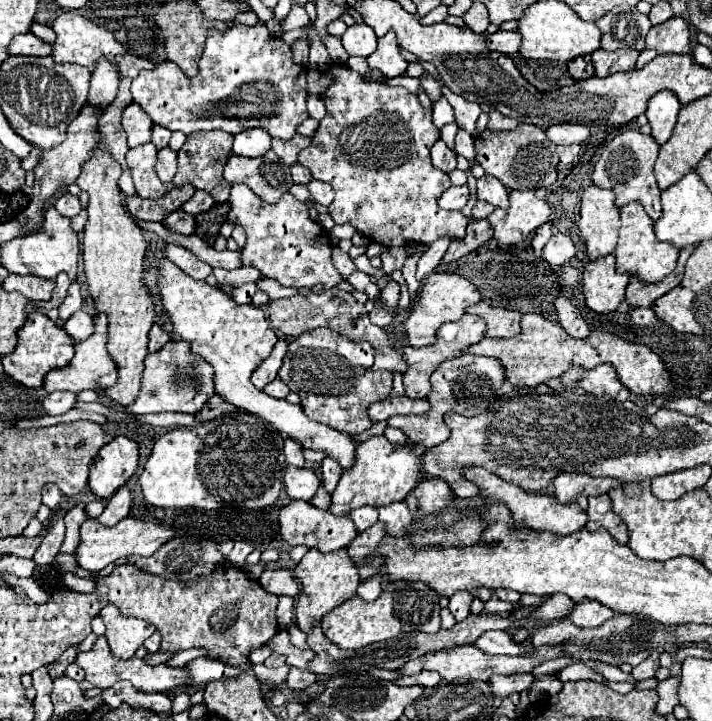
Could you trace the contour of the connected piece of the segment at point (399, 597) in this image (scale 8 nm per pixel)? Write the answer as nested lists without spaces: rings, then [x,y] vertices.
[[[393,583],[381,597],[373,603],[361,601],[361,597],[353,597],[327,613],[321,619],[323,635],[335,643],[341,649],[361,649],[369,643],[377,641],[387,641],[391,637],[397,637],[403,631],[425,631],[425,633],[437,633],[441,629],[439,623],[439,597],[429,589],[427,585],[421,583]]]

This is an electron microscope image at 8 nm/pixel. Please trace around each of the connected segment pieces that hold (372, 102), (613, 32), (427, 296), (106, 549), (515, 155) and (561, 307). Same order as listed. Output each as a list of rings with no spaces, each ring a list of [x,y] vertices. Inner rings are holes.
[[[333,65],[333,85],[321,95],[327,115],[323,117],[313,145],[301,151],[299,163],[305,165],[313,179],[329,183],[335,191],[335,201],[329,205],[335,223],[351,223],[359,233],[385,247],[403,247],[411,243],[433,243],[439,237],[465,237],[467,219],[461,211],[443,211],[437,201],[451,187],[447,173],[439,171],[431,163],[431,147],[439,139],[439,129],[431,123],[431,111],[427,111],[417,95],[405,87],[387,87],[381,83],[365,83],[359,73],[345,65]]]
[[[619,7],[607,13],[597,21],[597,27],[603,33],[601,49],[617,51],[617,49],[645,49],[645,35],[651,29],[651,21],[647,15],[639,13],[635,7]]]
[[[431,273],[419,291],[419,297],[413,301],[409,317],[405,319],[405,327],[403,327],[403,343],[409,347],[425,347],[431,345],[435,341],[435,333],[439,329],[441,323],[447,321],[457,321],[459,317],[465,315],[465,311],[479,303],[481,295],[477,293],[477,289],[463,279],[457,273]]]
[[[125,517],[113,527],[105,527],[97,519],[89,519],[81,525],[81,545],[75,553],[75,561],[79,567],[87,571],[101,571],[103,567],[117,561],[119,557],[129,557],[129,555],[151,557],[163,543],[171,541],[173,537],[175,537],[175,529],[169,523],[161,523],[155,519]]]
[[[521,123],[513,131],[491,131],[485,129],[475,137],[477,143],[477,163],[485,169],[487,175],[499,179],[507,189],[539,189],[549,187],[557,179],[557,147],[547,139],[545,131],[537,125]]]
[[[557,297],[555,299],[555,307],[557,307],[557,315],[559,315],[559,325],[571,335],[571,337],[577,337],[577,339],[585,339],[591,331],[585,323],[585,319],[581,317],[579,309],[571,305],[569,299],[565,297]]]

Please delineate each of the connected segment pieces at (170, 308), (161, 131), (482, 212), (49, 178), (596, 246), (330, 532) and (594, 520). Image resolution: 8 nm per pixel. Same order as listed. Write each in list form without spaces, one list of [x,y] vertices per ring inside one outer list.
[[[165,257],[157,261],[157,271],[159,295],[165,313],[173,323],[173,335],[175,339],[189,343],[191,351],[215,369],[215,393],[221,395],[227,403],[245,409],[253,415],[259,415],[261,419],[271,423],[273,429],[277,429],[279,433],[285,433],[295,441],[301,441],[305,449],[325,451],[329,457],[339,461],[343,469],[347,469],[353,463],[353,453],[357,447],[351,435],[339,433],[323,423],[309,419],[303,413],[301,405],[291,405],[285,399],[269,397],[265,391],[257,389],[251,383],[251,373],[261,365],[261,361],[265,361],[265,357],[269,357],[271,349],[279,339],[277,333],[269,327],[263,309],[255,305],[239,305],[231,295],[223,293],[219,287],[211,287],[205,281],[191,279],[173,261]]]
[[[155,125],[155,127],[153,127],[153,139],[151,139],[151,141],[155,143],[155,147],[157,147],[157,149],[167,147],[169,139],[171,139],[171,131],[169,131],[169,129],[159,127],[159,125]]]
[[[477,201],[475,203],[475,209],[473,209],[473,217],[475,219],[487,219],[493,211],[495,211],[495,207],[489,205],[487,201]]]
[[[85,105],[81,109],[81,113],[75,117],[75,121],[67,127],[67,137],[65,141],[59,145],[59,147],[53,147],[51,151],[43,151],[41,155],[41,165],[35,169],[35,185],[33,185],[33,197],[31,197],[31,203],[29,207],[17,215],[17,219],[21,221],[23,225],[23,231],[25,235],[27,233],[37,233],[41,231],[43,223],[45,223],[45,217],[43,217],[43,209],[45,209],[45,203],[61,189],[61,187],[69,187],[71,183],[77,181],[79,173],[81,173],[81,165],[89,159],[89,153],[93,149],[93,145],[97,145],[97,121],[99,121],[99,115],[95,113],[93,107]]]
[[[589,185],[581,195],[579,229],[585,237],[587,257],[591,261],[613,253],[617,247],[619,209],[613,201],[611,189],[599,189],[595,185]]]
[[[293,501],[291,505],[279,509],[279,525],[281,525],[281,537],[291,547],[305,545],[309,549],[315,547],[321,553],[329,553],[329,551],[347,547],[357,537],[357,529],[349,517],[333,517],[333,513],[317,509],[305,501]]]
[[[601,495],[601,497],[589,497],[589,523],[587,529],[589,531],[597,531],[597,529],[607,529],[617,543],[627,545],[629,543],[629,533],[627,533],[627,525],[621,521],[621,517],[617,517],[611,509],[611,499],[609,495]]]

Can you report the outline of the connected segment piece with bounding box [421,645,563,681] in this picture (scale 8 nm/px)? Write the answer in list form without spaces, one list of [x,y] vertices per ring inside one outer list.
[[[459,645],[451,651],[435,651],[435,653],[425,653],[423,659],[423,669],[427,671],[437,671],[443,679],[453,681],[453,679],[467,679],[467,681],[489,681],[491,675],[509,675],[509,673],[517,673],[517,671],[533,671],[539,663],[543,663],[545,659],[557,659],[563,657],[561,653],[561,645],[553,645],[547,649],[537,649],[535,657],[509,657],[509,655],[487,655],[481,649],[477,649],[475,645]]]

